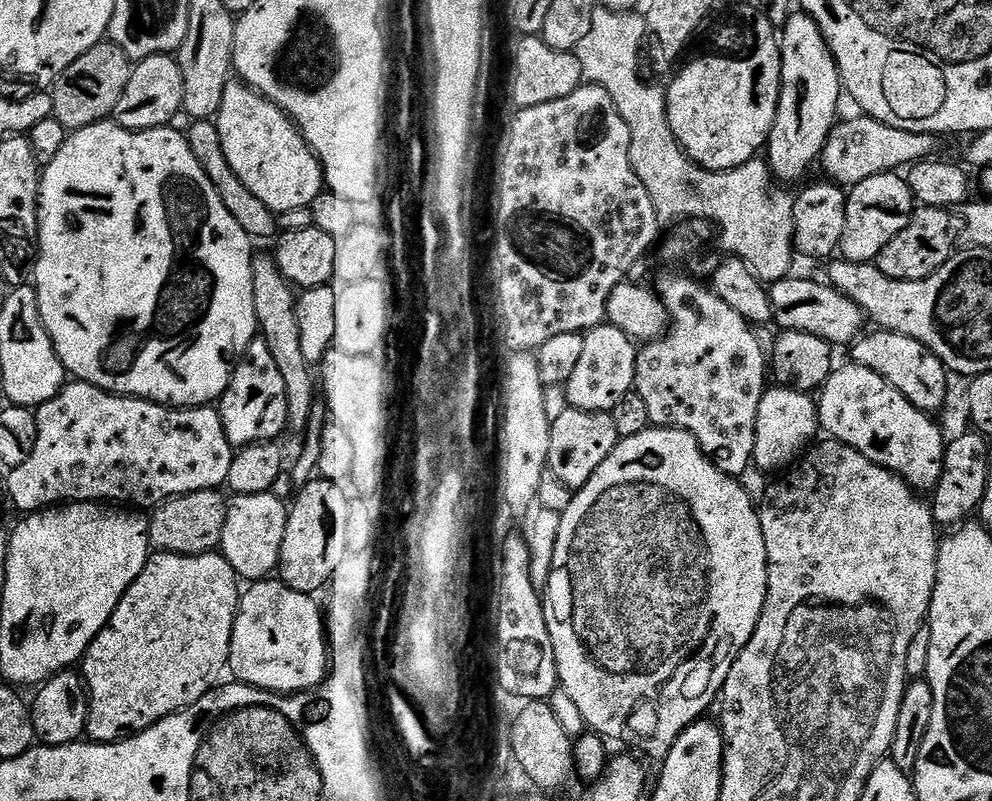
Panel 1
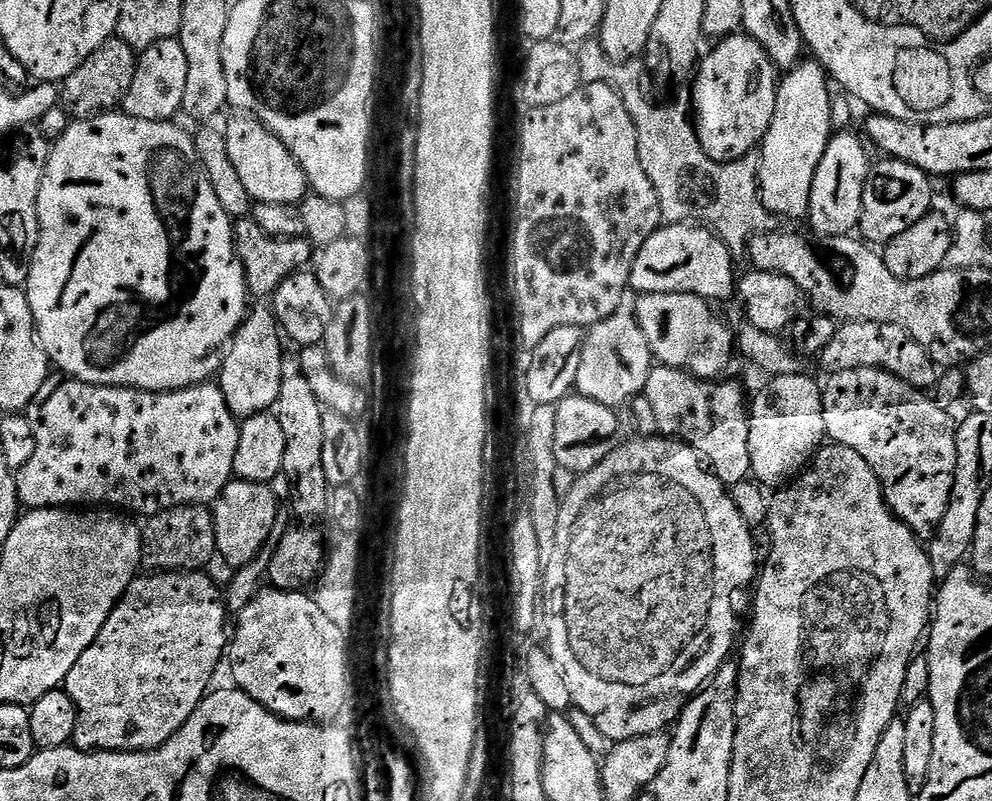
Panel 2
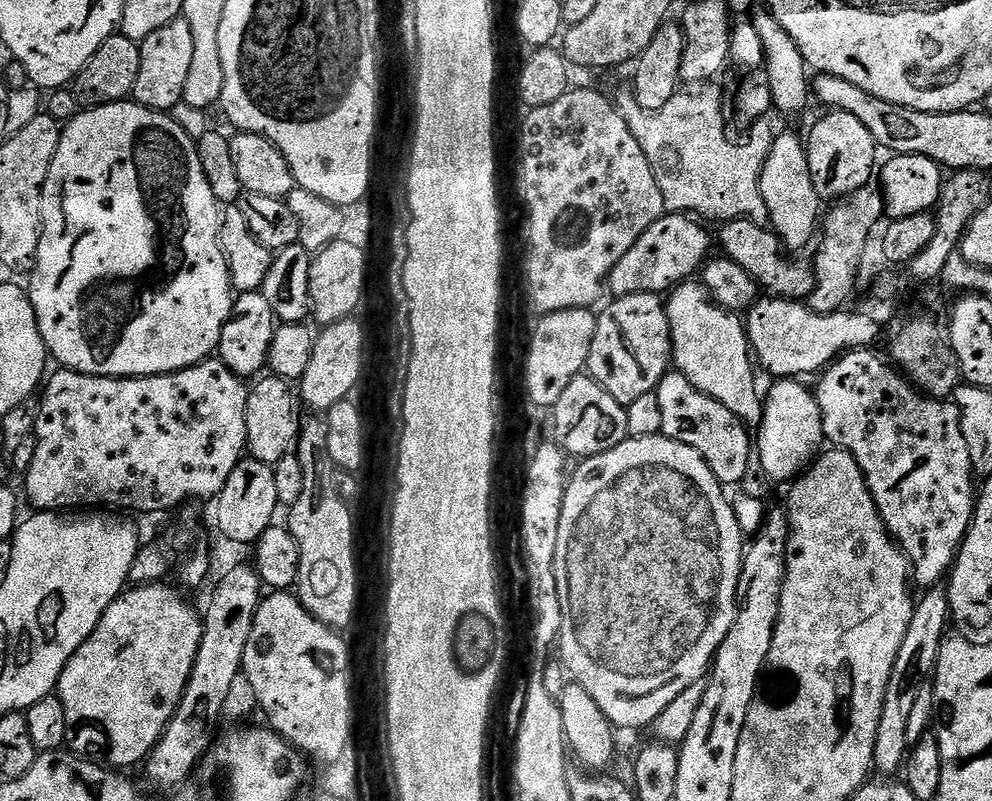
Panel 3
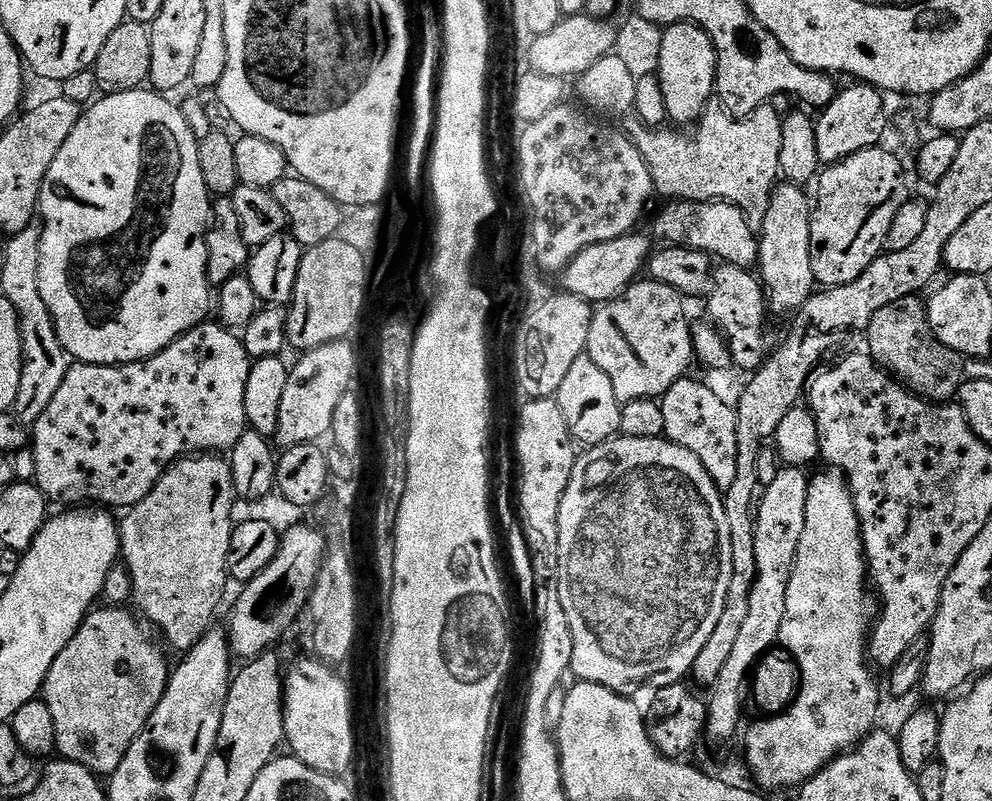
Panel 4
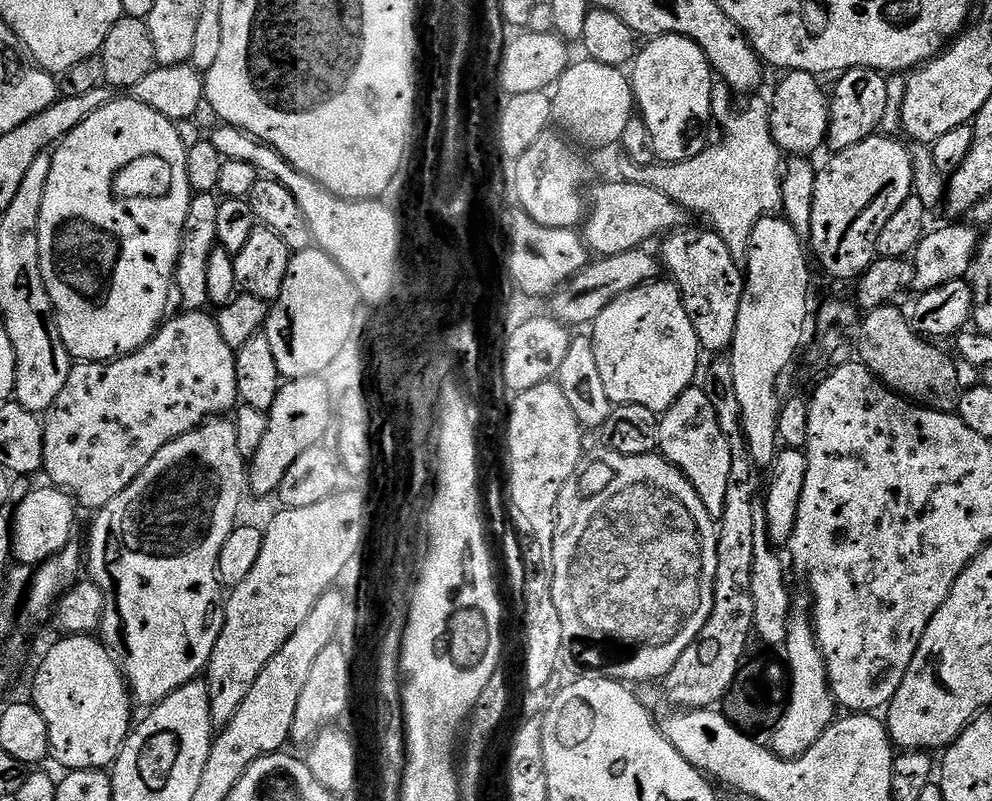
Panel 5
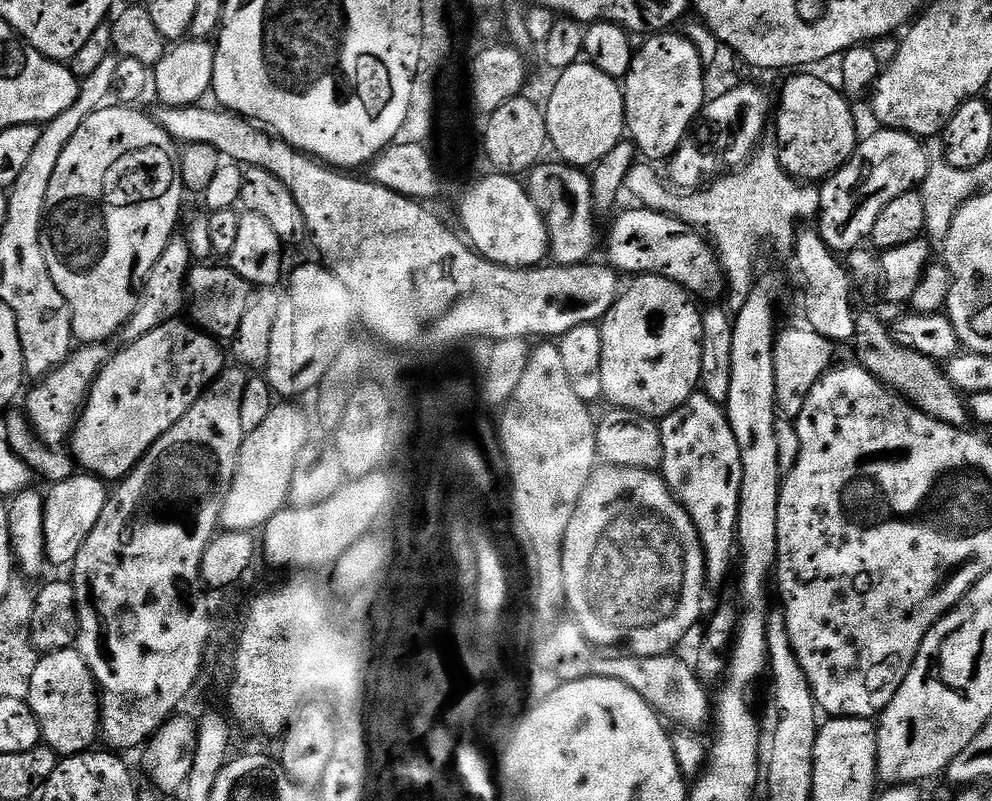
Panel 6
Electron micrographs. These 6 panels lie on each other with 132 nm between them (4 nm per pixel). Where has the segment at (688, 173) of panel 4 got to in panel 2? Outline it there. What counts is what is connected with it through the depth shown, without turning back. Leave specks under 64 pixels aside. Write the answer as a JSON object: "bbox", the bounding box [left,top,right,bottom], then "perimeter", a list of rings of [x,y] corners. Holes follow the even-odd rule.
{"bbox":[578,38,779,254],"perimeter":[[[593,38],[579,45],[578,55],[581,81],[610,85],[624,99],[626,110],[630,110],[630,118],[638,134],[638,158],[642,158],[646,178],[650,178],[650,182],[654,182],[654,190],[658,190],[660,219],[664,224],[699,222],[723,238],[734,254],[741,253],[756,233],[779,229],[779,217],[766,210],[760,200],[759,155],[749,154],[741,160],[727,162],[710,158],[706,150],[702,150],[692,105],[687,99],[651,104],[636,77],[642,72],[641,65],[635,59],[611,60],[604,53],[599,39]]]}

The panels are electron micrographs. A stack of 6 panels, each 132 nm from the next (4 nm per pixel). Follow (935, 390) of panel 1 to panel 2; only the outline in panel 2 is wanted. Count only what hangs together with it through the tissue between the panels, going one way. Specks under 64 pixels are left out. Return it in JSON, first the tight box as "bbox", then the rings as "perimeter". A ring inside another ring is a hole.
{"bbox":[818,320,938,390],"perimeter":[[[850,320],[841,323],[829,344],[818,353],[825,373],[841,372],[847,368],[881,368],[905,380],[912,388],[928,390],[937,383],[938,366],[930,354],[902,326],[869,320]]]}

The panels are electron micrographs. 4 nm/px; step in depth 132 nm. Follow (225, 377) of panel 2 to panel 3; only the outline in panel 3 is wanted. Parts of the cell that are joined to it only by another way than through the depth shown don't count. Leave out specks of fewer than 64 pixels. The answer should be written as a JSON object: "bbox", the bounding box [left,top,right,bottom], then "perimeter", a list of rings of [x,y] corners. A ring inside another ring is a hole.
{"bbox":[218,244,313,378],"perimeter":[[[301,244],[290,246],[286,250],[275,253],[270,266],[270,274],[266,274],[266,282],[262,291],[241,292],[235,297],[232,305],[232,317],[222,326],[222,338],[218,349],[218,359],[232,371],[235,376],[241,378],[256,378],[265,371],[268,362],[270,342],[274,338],[280,324],[302,324],[309,319],[310,301],[308,298],[308,283],[310,282],[310,266],[313,253],[307,252]]]}

